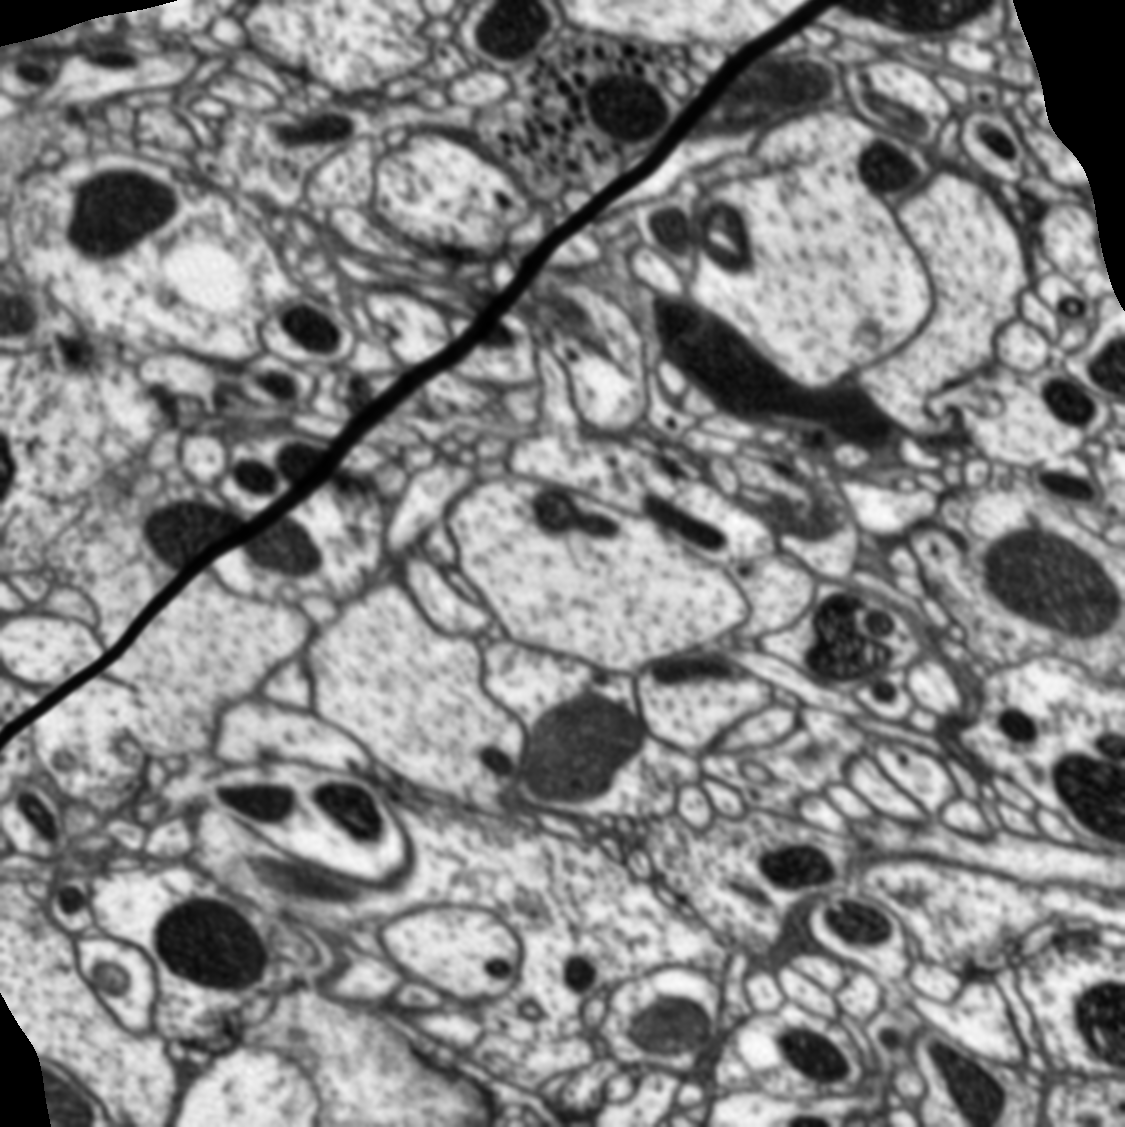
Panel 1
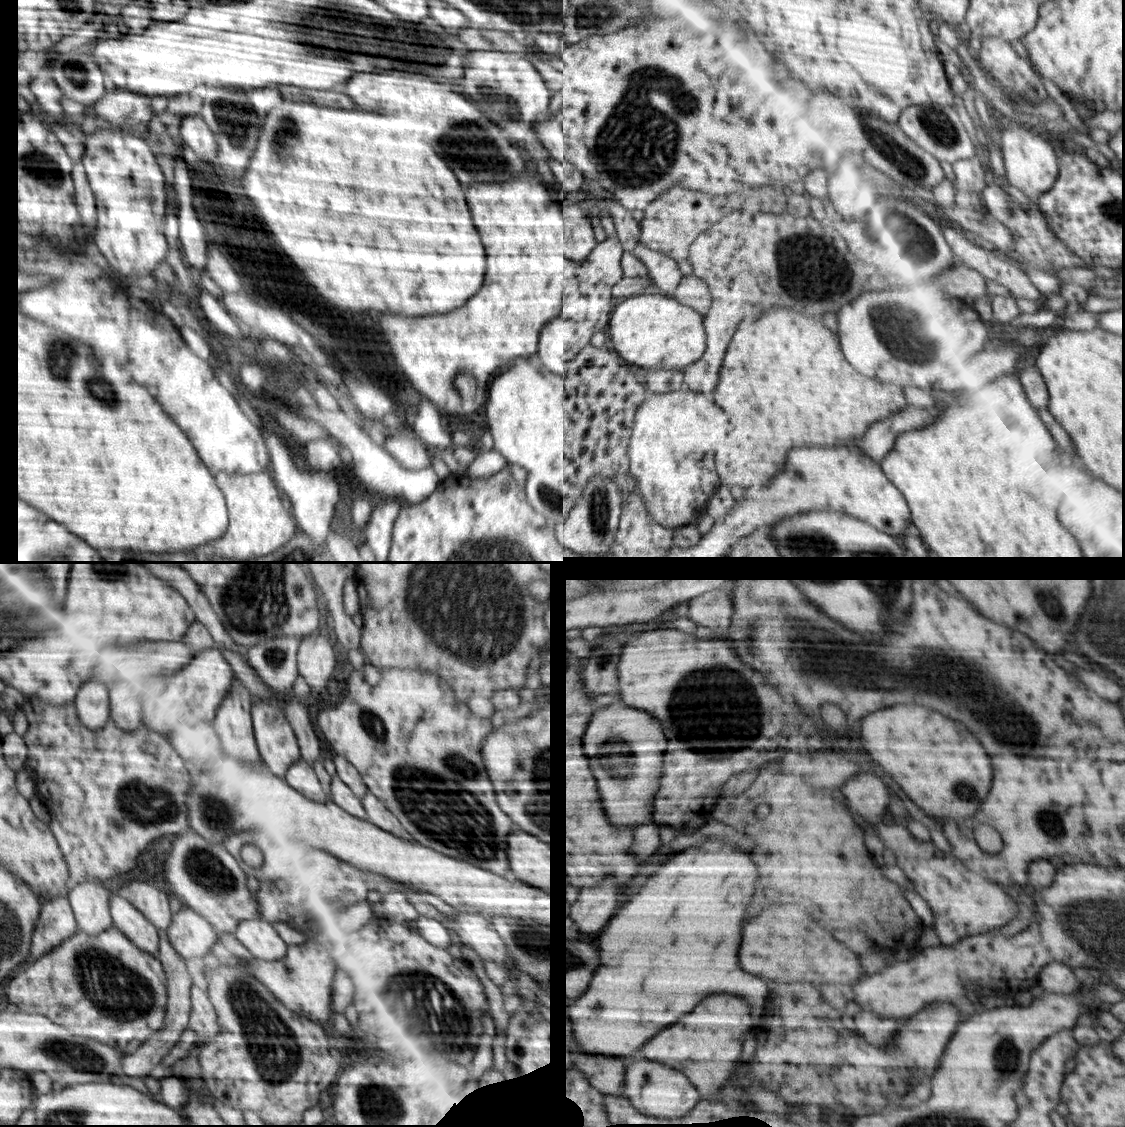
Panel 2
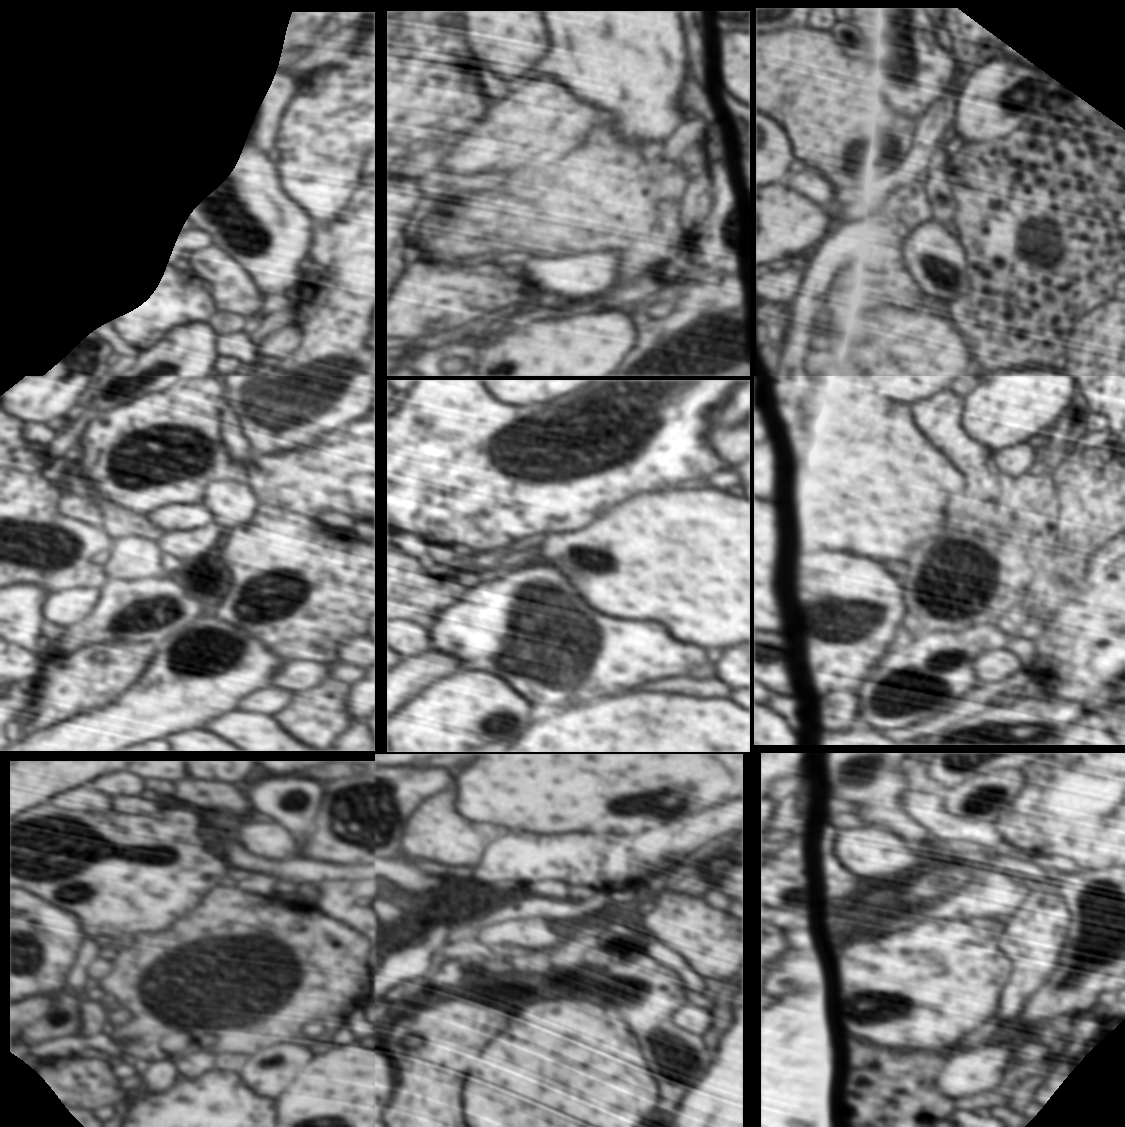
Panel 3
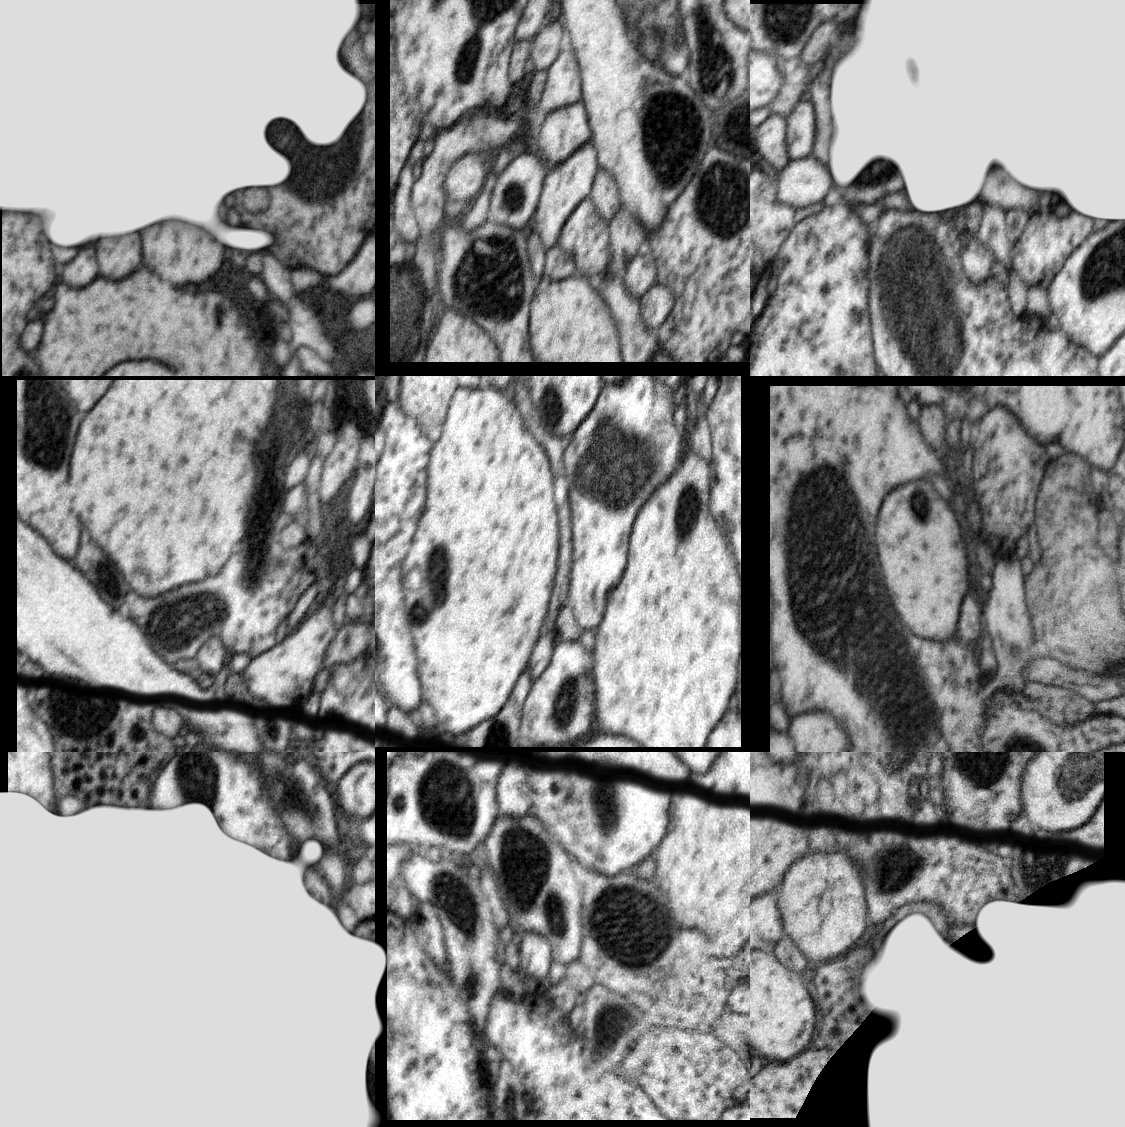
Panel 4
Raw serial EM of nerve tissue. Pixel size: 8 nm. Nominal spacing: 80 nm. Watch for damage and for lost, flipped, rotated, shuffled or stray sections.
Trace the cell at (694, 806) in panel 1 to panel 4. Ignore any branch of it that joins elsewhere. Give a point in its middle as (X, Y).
(656, 302)

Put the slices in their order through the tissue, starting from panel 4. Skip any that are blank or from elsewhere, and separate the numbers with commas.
4, 3, 2, 1

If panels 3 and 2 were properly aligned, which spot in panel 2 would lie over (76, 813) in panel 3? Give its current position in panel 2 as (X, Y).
(393, 811)

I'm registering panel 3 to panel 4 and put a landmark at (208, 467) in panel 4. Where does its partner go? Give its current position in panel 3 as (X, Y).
(541, 1046)

